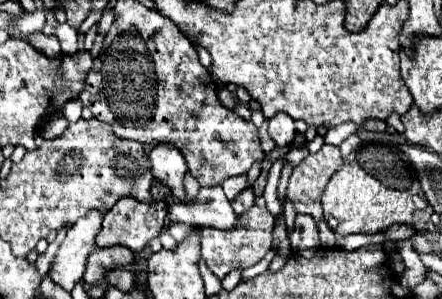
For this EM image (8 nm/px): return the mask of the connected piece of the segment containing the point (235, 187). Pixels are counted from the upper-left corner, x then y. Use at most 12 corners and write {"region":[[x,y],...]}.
{"region":[[247,175],[231,177],[223,183],[227,199],[235,199],[249,187]]}

